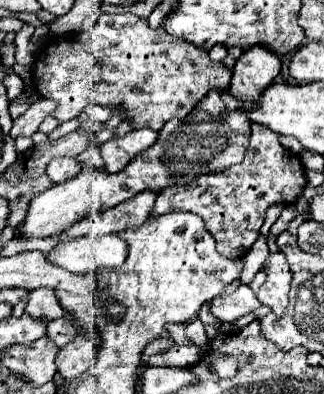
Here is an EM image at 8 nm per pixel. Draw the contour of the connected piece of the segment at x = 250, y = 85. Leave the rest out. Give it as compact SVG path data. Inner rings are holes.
M253 46L237 60L227 92L239 102L257 104L263 90L273 82L279 70L281 60L277 54L265 50L263 46Z

